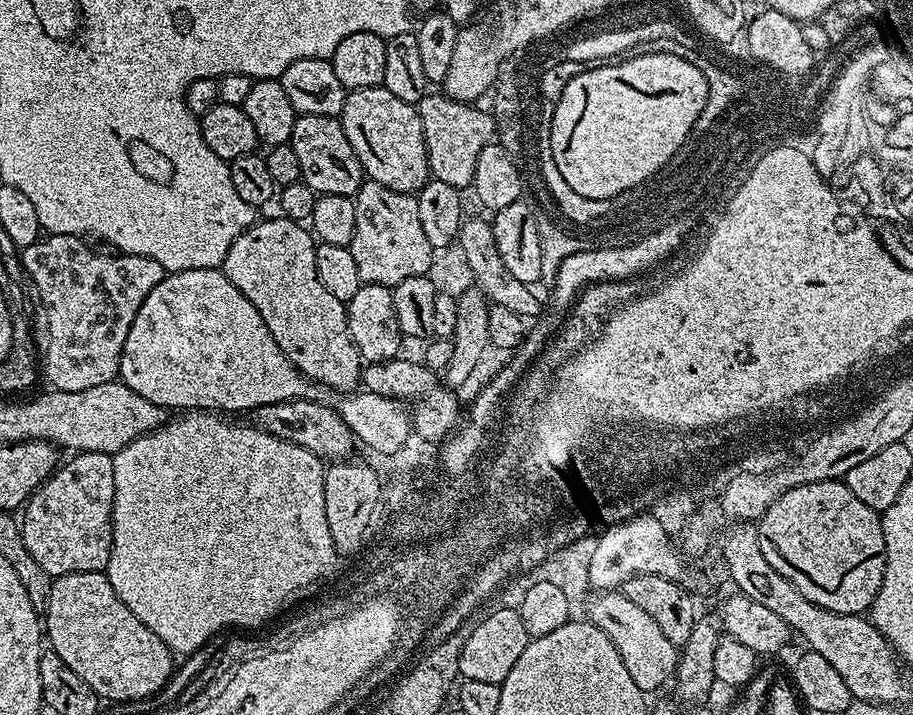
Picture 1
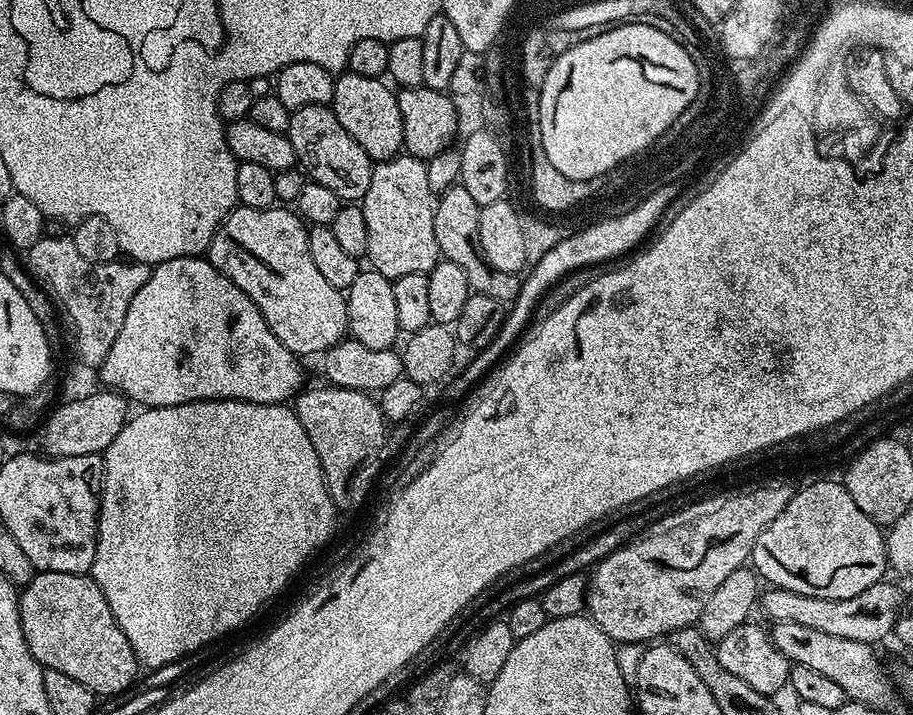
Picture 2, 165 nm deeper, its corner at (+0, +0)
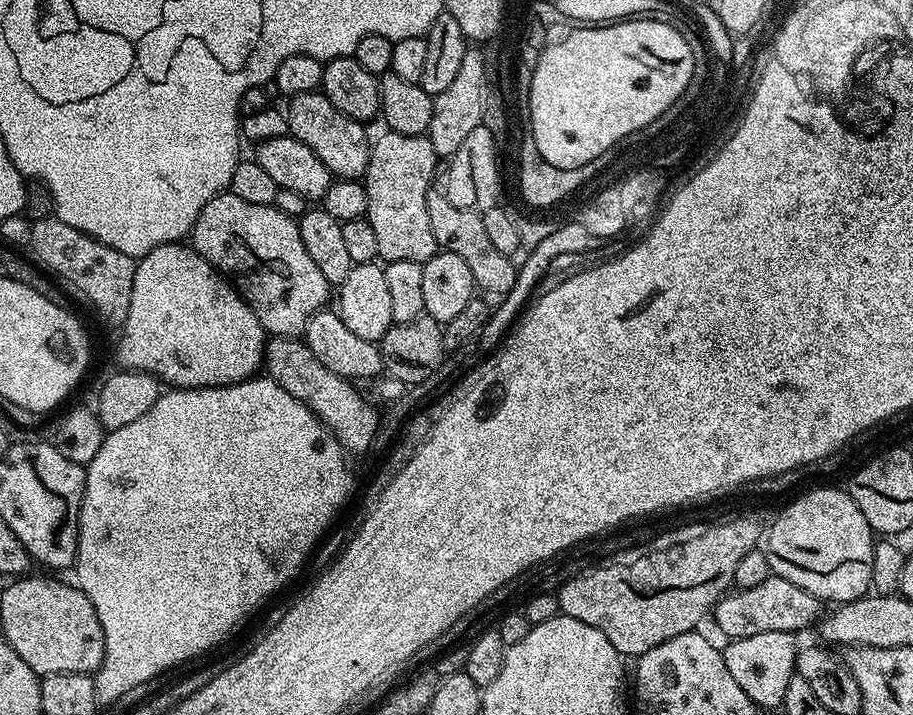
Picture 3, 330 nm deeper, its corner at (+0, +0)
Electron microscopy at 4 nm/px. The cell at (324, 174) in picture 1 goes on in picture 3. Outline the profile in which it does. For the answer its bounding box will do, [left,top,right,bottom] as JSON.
[286,90,372,180]

